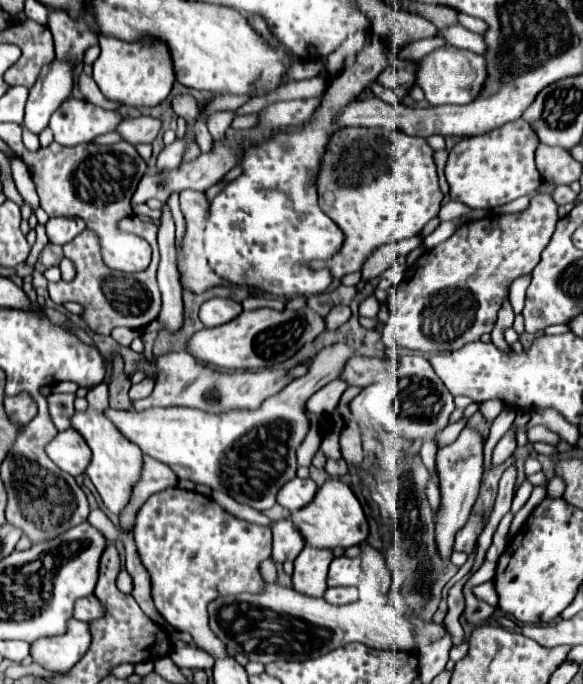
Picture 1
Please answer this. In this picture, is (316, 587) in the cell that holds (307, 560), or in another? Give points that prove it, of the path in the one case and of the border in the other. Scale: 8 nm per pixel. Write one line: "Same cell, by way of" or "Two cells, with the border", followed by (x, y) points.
Same cell, by way of (309, 573)

